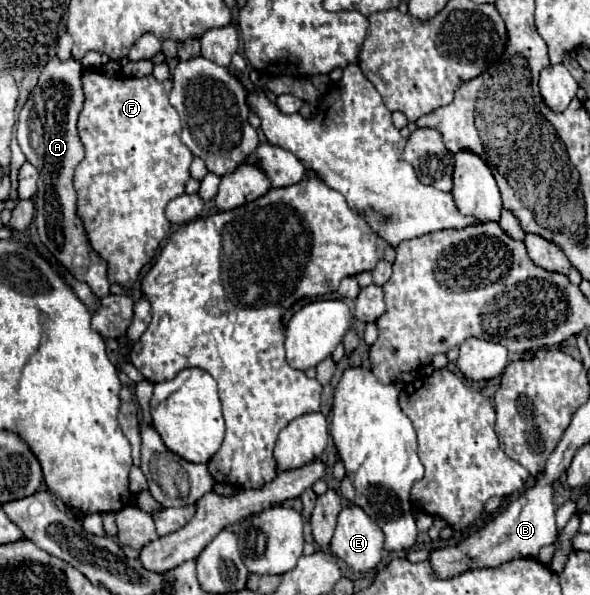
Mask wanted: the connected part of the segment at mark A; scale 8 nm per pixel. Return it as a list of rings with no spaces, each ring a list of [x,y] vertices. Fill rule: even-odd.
[[[52,58],[32,90],[34,102],[26,102],[18,114],[16,138],[26,160],[38,168],[40,182],[44,184],[44,200],[36,200],[36,228],[42,244],[76,280],[86,282],[94,296],[104,298],[110,288],[106,280],[106,262],[92,250],[84,236],[82,222],[76,216],[76,190],[72,186],[74,168],[84,158],[84,148],[76,132],[76,120],[84,102],[80,74],[82,64],[78,60],[60,62]]]

